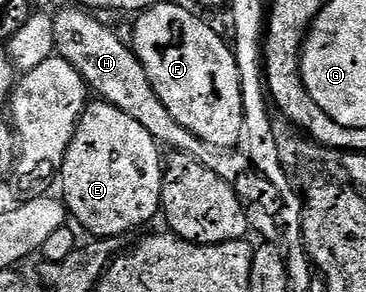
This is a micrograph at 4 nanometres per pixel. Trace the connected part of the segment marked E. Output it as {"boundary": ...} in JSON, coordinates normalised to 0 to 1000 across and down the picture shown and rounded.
{"boundary":[[[260,342],[240,360],[227,390],[216,404],[216,432],[205,442],[199,479],[183,510],[183,531],[167,572],[167,610],[172,596],[172,664],[167,661],[167,688],[183,712],[183,729],[197,750],[205,747],[249,798],[262,818],[273,815],[320,815],[344,805],[344,788],[369,788],[377,774],[391,774],[399,760],[413,760],[440,719],[445,688],[445,589],[451,555],[434,545],[434,514],[440,517],[437,490],[423,483],[418,466],[407,466],[407,452],[396,452],[396,438],[385,438],[385,425],[374,425],[374,411],[363,411],[363,397],[342,397],[342,384],[331,384],[314,363],[301,363],[295,349]]]}

